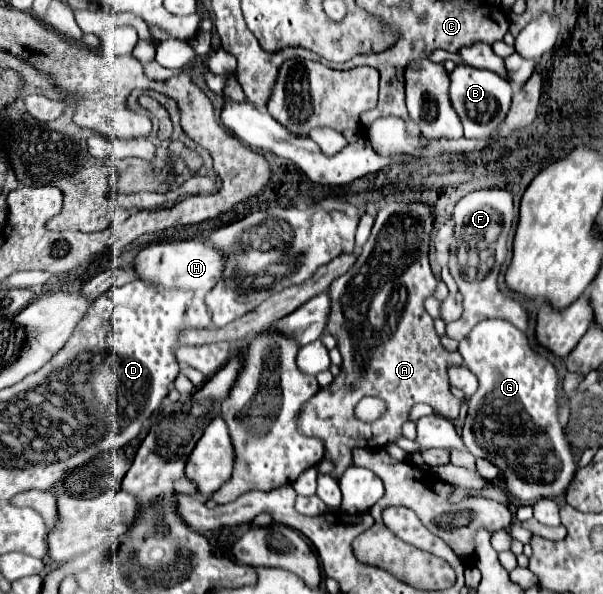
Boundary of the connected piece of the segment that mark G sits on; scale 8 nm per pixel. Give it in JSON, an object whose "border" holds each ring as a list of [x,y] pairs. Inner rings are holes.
{"border":[[[485,319],[477,323],[469,337],[459,343],[459,353],[465,367],[479,379],[479,391],[469,401],[469,413],[461,433],[467,451],[501,469],[511,499],[527,505],[539,499],[563,499],[575,477],[577,463],[557,417],[559,377],[553,363],[535,353],[527,335],[503,319]]]}

